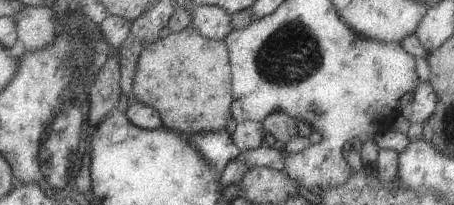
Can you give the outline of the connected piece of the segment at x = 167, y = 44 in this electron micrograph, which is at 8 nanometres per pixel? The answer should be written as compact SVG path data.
M189 26L157 39L141 51L133 95L159 113L166 129L184 136L225 128L231 120L231 73L224 41L208 39Z

